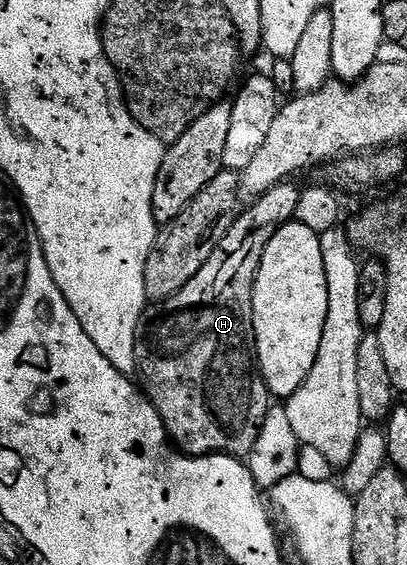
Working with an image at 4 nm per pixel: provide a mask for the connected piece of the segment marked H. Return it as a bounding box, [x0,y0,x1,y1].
[136,180,302,459]

